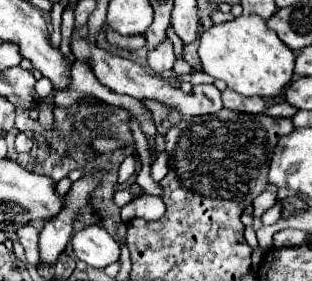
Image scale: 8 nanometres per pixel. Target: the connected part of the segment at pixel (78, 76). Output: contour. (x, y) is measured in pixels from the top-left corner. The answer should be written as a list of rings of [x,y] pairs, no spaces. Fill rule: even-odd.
[[[76,62],[74,68],[72,68],[72,86],[68,92],[58,92],[56,94],[56,106],[60,108],[70,108],[74,106],[76,102],[88,98],[88,96],[96,96],[100,98],[102,102],[106,104],[112,104],[112,106],[118,106],[118,108],[124,108],[128,110],[130,114],[134,114],[140,122],[140,128],[142,132],[146,134],[148,138],[148,146],[150,146],[150,152],[154,152],[154,136],[156,136],[156,126],[150,118],[150,114],[144,110],[142,102],[136,102],[132,100],[130,96],[122,96],[122,94],[114,94],[110,88],[102,86],[92,70],[84,64],[84,62]]]

